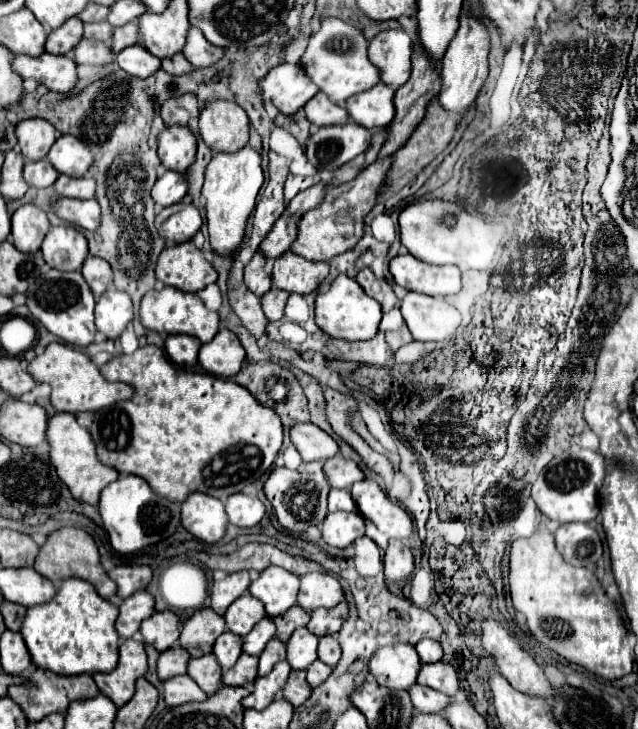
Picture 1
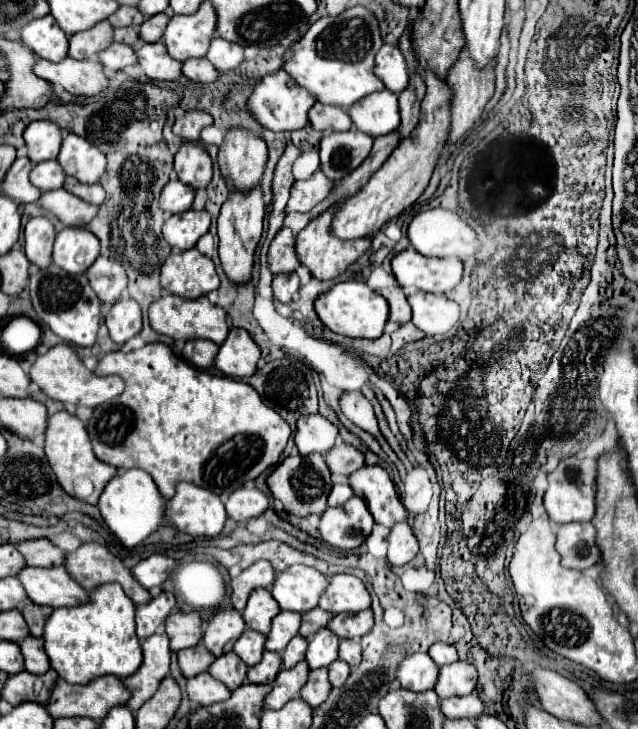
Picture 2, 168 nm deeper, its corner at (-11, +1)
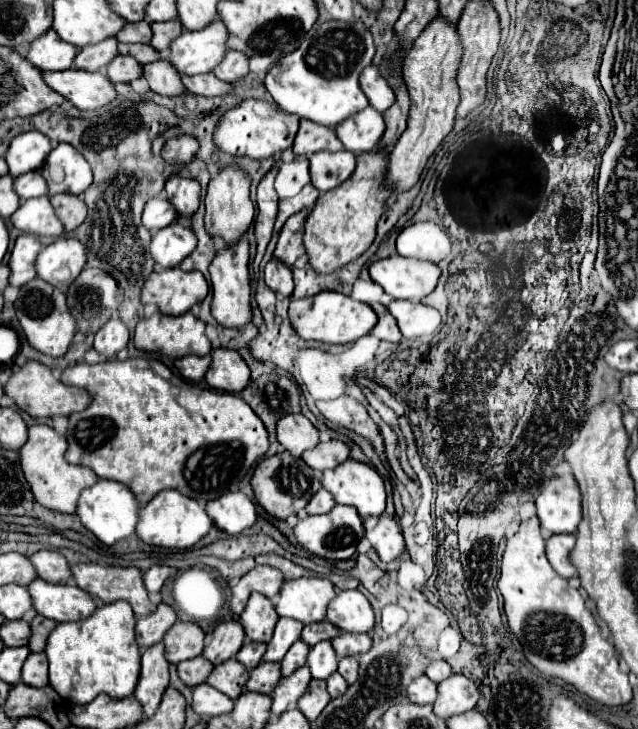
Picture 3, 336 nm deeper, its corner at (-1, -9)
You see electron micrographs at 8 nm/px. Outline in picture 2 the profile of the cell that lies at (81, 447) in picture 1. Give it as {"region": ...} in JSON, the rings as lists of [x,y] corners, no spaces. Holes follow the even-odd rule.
{"region":[[[59,411],[55,415],[49,417],[47,421],[47,431],[45,431],[45,457],[49,461],[49,467],[53,469],[57,483],[63,487],[63,491],[75,499],[81,499],[85,503],[95,505],[103,487],[107,485],[107,481],[117,473],[115,467],[99,461],[93,451],[91,451],[91,443],[89,443],[89,435],[85,429],[85,423],[81,419],[77,419],[75,415],[69,415],[67,411]],[[79,481],[89,481],[91,485],[91,493],[87,495],[79,495],[77,493],[77,483]]]}

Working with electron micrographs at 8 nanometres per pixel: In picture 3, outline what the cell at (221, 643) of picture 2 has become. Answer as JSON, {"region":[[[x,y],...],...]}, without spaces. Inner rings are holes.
{"region":[[[223,621],[215,627],[211,641],[203,649],[203,657],[209,659],[213,665],[219,665],[231,659],[243,645],[245,633],[237,621]]]}

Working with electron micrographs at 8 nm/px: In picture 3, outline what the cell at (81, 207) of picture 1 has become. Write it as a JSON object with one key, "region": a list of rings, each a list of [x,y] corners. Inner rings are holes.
{"region":[[[49,197],[27,199],[15,211],[15,215],[11,215],[11,221],[13,221],[13,225],[19,231],[31,233],[31,235],[53,235],[53,237],[61,237],[65,233],[65,227],[59,221],[59,217],[55,215]]]}

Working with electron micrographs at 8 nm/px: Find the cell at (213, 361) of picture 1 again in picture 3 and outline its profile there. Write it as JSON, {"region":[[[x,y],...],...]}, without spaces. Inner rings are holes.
{"region":[[[215,347],[213,361],[205,375],[209,387],[229,393],[239,393],[249,383],[249,367],[239,355],[239,351],[229,347]]]}

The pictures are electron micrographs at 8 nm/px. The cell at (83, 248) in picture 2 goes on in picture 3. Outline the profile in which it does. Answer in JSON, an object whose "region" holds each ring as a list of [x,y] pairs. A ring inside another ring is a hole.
{"region":[[[61,237],[55,243],[41,249],[37,257],[37,275],[47,283],[53,283],[61,291],[77,279],[87,261],[87,251],[81,241],[75,237]]]}

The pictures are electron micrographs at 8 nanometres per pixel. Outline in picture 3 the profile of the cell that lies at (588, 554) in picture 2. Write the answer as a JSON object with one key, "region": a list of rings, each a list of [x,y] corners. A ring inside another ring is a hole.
{"region":[[[551,535],[551,539],[547,539],[547,559],[563,579],[571,579],[577,575],[577,569],[569,559],[573,547],[575,535]]]}

